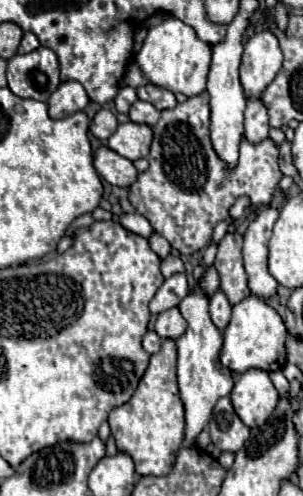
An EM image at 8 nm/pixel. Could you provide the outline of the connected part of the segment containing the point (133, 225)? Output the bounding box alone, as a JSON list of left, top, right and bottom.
[121,213,153,237]

